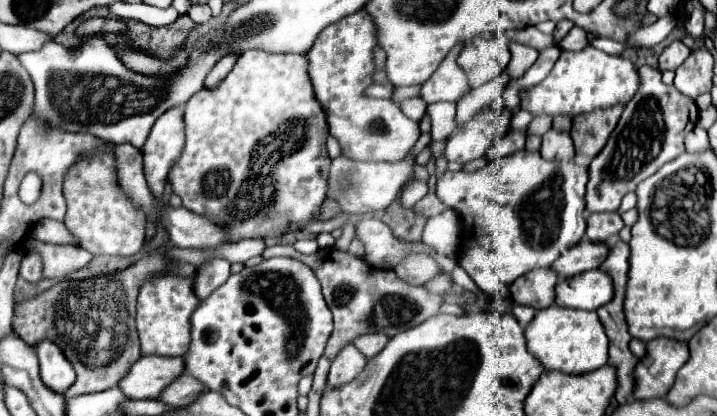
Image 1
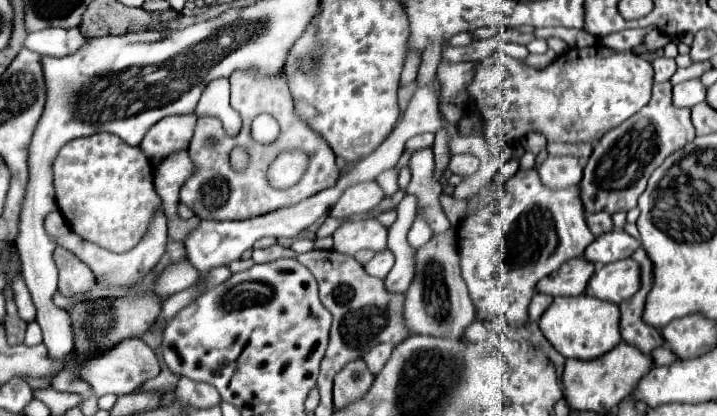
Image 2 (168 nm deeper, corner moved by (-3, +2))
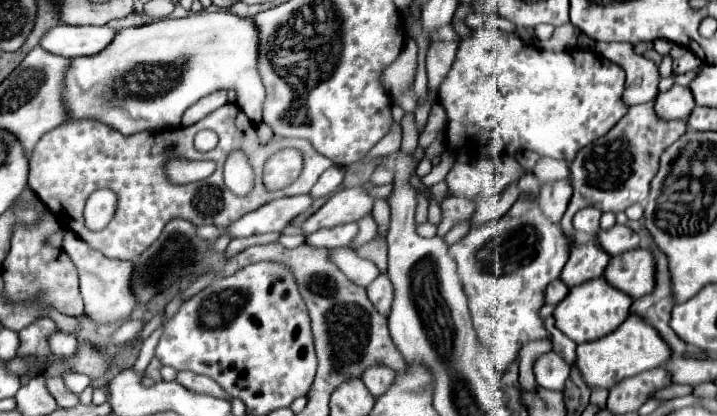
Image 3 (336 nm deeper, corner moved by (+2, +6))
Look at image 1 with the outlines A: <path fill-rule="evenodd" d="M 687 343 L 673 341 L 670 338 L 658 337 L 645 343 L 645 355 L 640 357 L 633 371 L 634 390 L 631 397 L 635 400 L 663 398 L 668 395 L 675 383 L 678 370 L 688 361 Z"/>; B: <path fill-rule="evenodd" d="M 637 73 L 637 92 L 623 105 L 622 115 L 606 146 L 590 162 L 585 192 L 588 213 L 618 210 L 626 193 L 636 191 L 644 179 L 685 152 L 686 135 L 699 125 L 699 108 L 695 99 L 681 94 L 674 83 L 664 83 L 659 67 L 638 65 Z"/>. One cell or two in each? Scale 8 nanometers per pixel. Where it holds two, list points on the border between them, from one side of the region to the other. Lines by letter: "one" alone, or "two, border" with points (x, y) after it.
A: one
B: one

